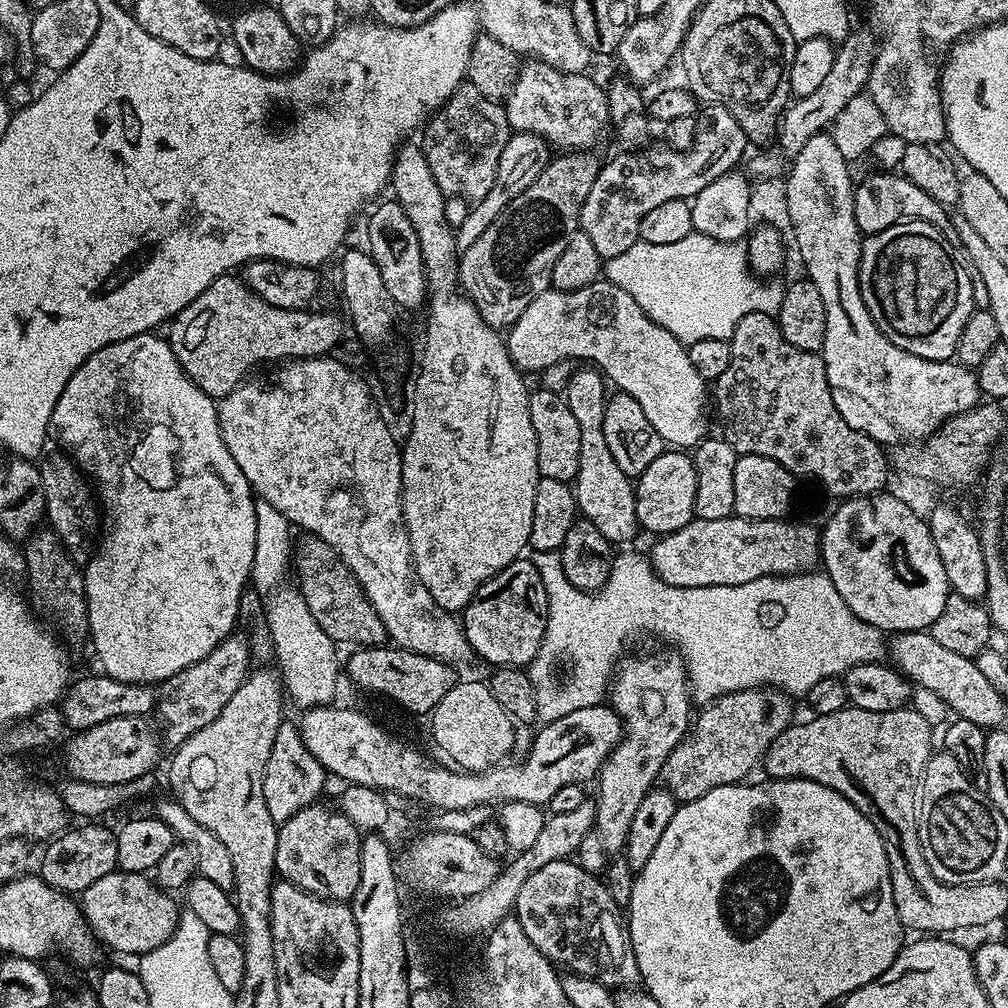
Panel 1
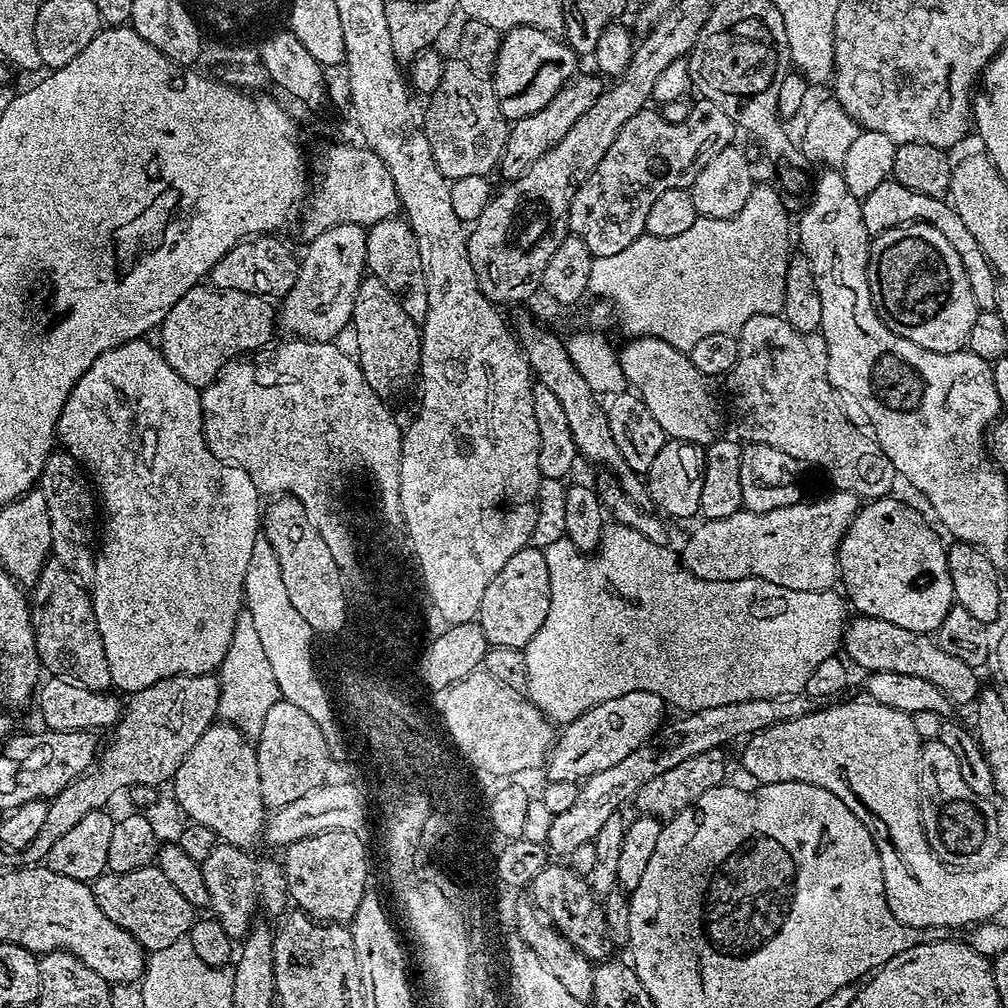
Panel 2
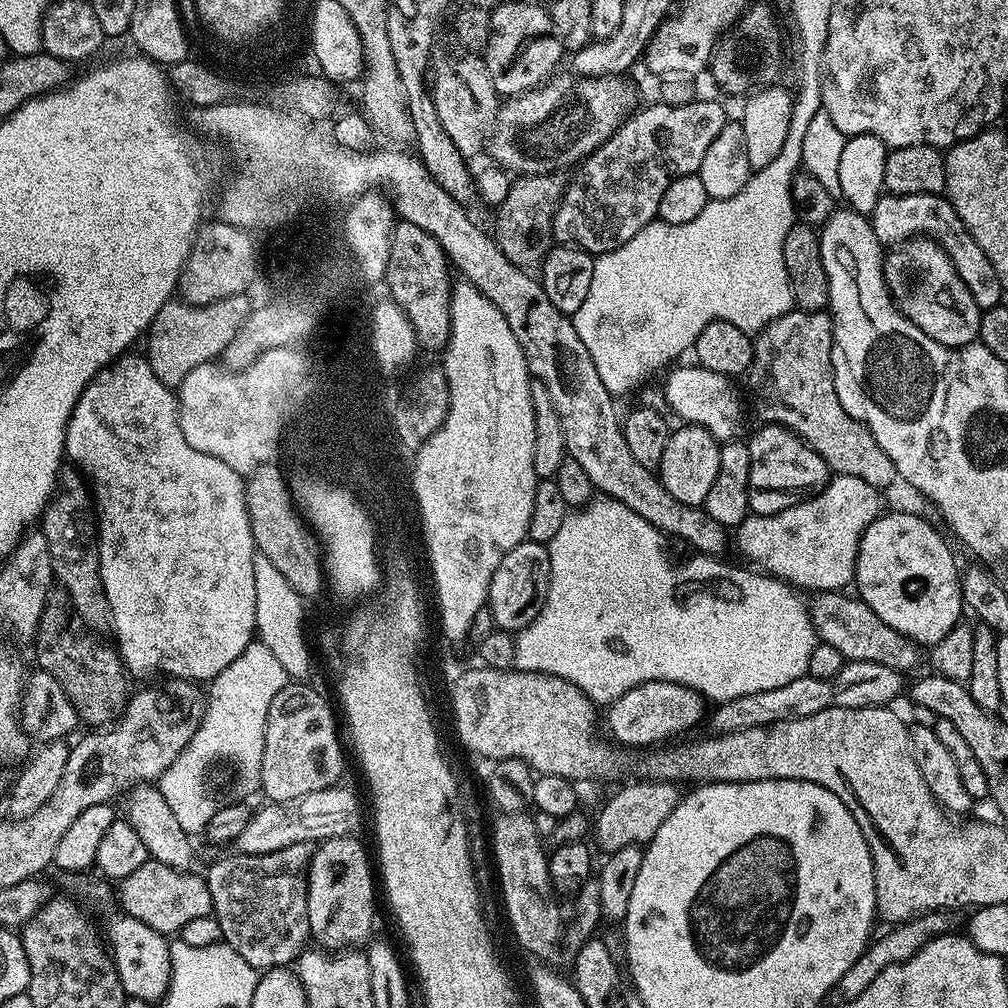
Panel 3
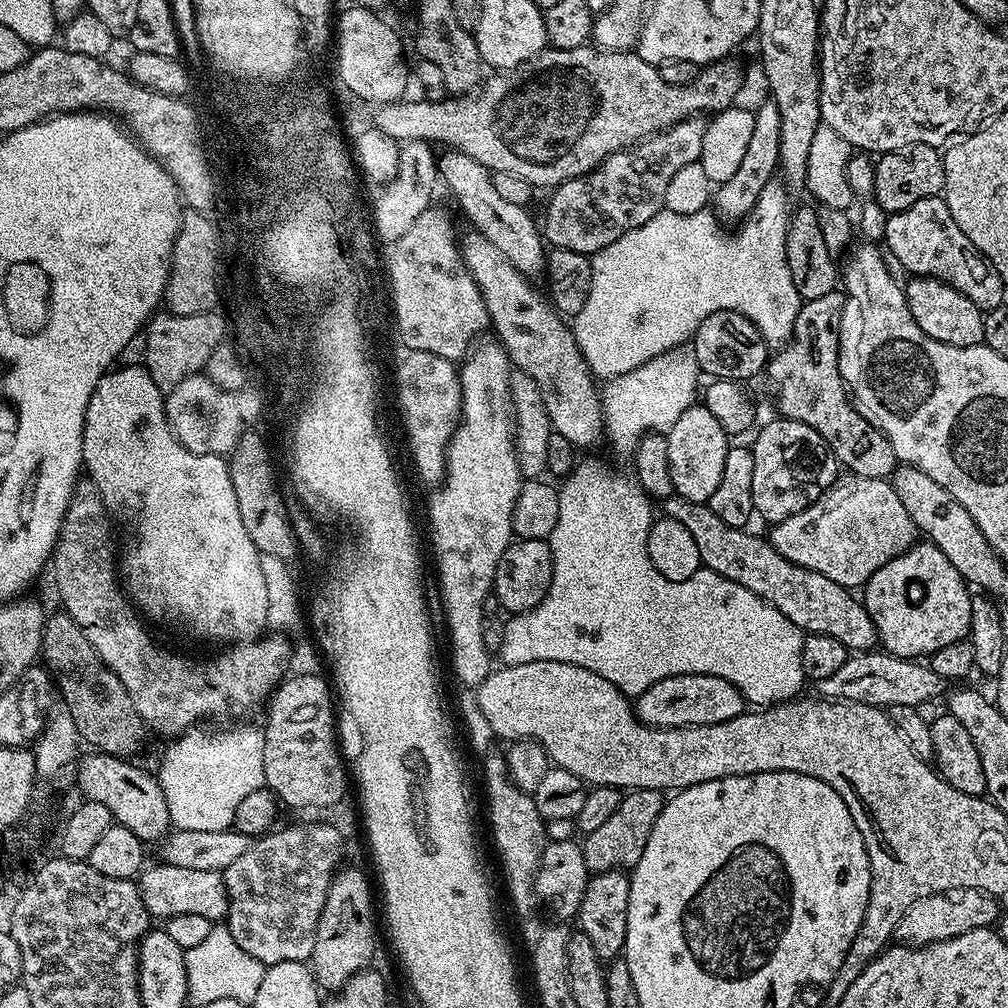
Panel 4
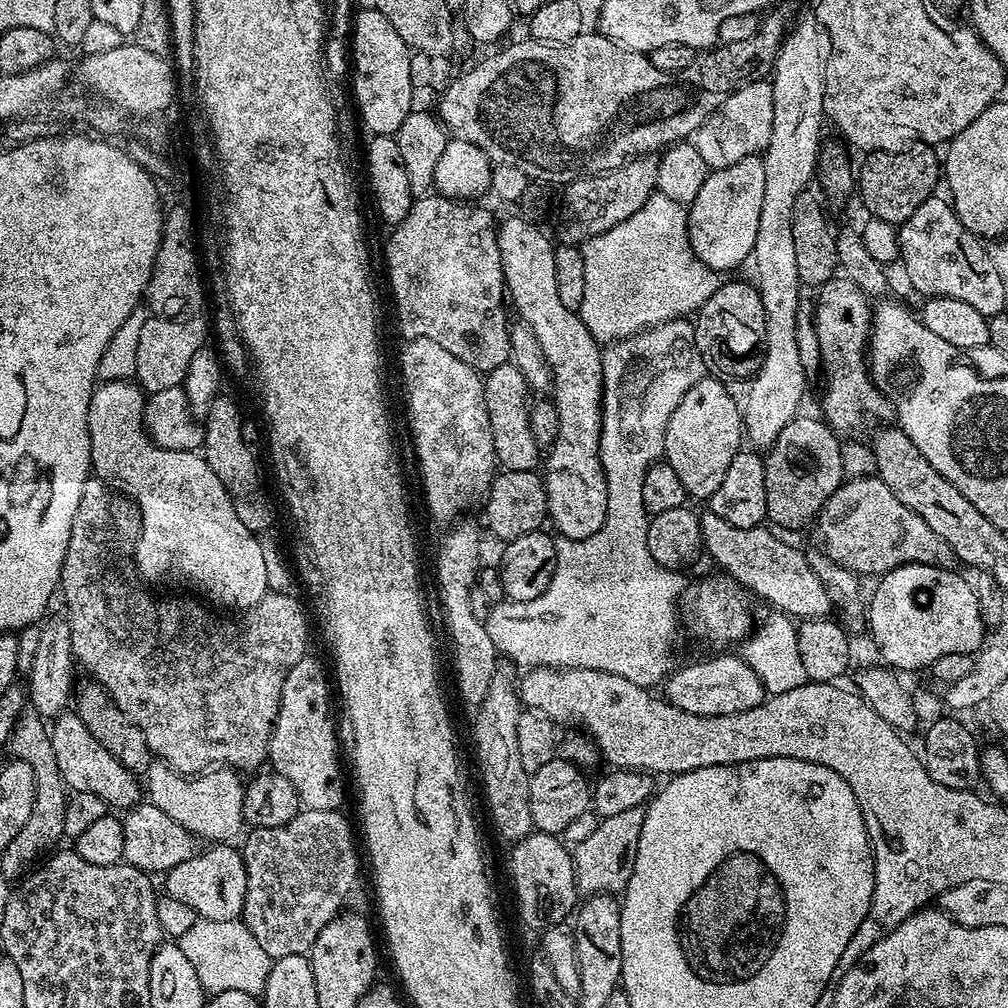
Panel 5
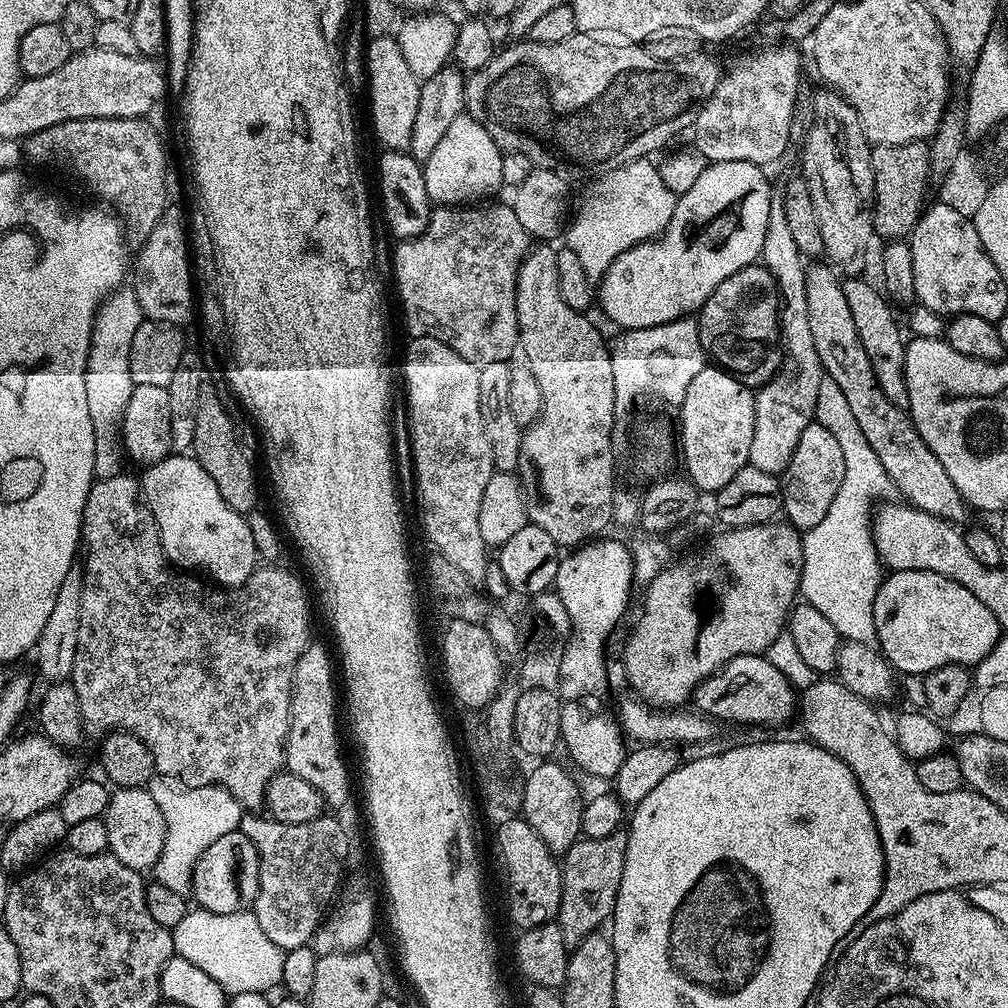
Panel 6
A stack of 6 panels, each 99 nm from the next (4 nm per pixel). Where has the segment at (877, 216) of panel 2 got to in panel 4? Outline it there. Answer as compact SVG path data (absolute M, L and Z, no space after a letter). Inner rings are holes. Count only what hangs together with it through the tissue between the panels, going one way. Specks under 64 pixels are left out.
M943 195L922 198L922 202L906 206L906 210L891 213L886 222L882 244L887 255L891 259L893 256L906 271L912 272L908 274L913 277L932 276L935 280L946 282L954 286L954 290L966 294L966 298L970 298L970 302L974 302L982 310L998 308L1005 303L1006 285L998 270L994 270L994 266L980 253L978 246L974 246L974 242L970 242L970 238L962 234Z

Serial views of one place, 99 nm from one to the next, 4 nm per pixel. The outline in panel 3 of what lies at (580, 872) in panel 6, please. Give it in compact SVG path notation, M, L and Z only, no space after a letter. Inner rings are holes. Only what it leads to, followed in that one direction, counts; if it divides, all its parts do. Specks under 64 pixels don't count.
M640 778L637 784L628 784L620 788L600 808L596 820L594 816L594 836L596 832L595 847L601 848L601 853L617 852L624 846L639 844L647 846L658 834L658 826L670 818L670 814L679 806L682 792L670 780L653 780Z

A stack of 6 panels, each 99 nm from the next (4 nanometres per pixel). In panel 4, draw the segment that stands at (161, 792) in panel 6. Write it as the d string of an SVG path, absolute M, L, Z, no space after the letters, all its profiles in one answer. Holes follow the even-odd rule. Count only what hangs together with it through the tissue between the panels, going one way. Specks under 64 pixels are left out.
M236 724L233 728L220 728L217 732L207 732L204 726L193 726L183 733L179 738L173 739L172 744L164 752L164 757L160 760L160 772L158 779L162 786L162 794L166 794L166 810L170 810L172 819L171 827L179 830L182 828L232 828L234 825L234 810L238 810L238 805L246 794L254 790L265 787L264 783L264 729L256 724Z

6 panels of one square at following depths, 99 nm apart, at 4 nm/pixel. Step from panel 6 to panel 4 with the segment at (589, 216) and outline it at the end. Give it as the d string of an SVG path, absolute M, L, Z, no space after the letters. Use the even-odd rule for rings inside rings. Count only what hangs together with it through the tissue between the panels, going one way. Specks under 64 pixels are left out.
M779 179L769 180L768 185L762 190L758 202L749 210L747 216L737 227L741 228L733 236L724 236L723 230L720 229L721 221L715 211L705 210L698 214L674 214L667 210L661 210L650 218L650 222L622 234L622 238L610 242L610 246L591 253L590 294L586 294L586 306L582 306L582 310L578 310L578 314L571 321L570 327L572 333L576 336L576 345L580 347L580 353L584 355L584 361L588 363L588 369L592 371L593 376L607 382L616 376L621 376L638 366L642 366L642 362L650 362L650 358L658 358L658 354L662 354L674 346L689 343L695 337L698 326L702 326L702 322L706 322L706 318L710 318L710 314L714 314L718 310L741 312L747 320L754 322L754 326L760 332L760 337L769 346L787 344L794 330L794 322L798 318L798 307L794 305L800 300L798 290L794 286L794 278L790 278L790 266L786 262L786 234L788 233L788 221L790 219L788 193L790 193L789 189Z

